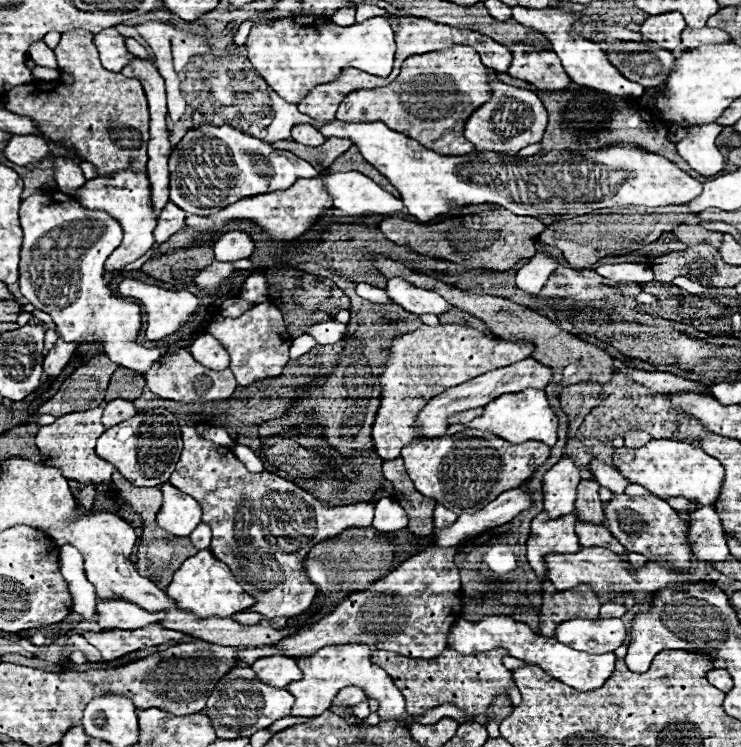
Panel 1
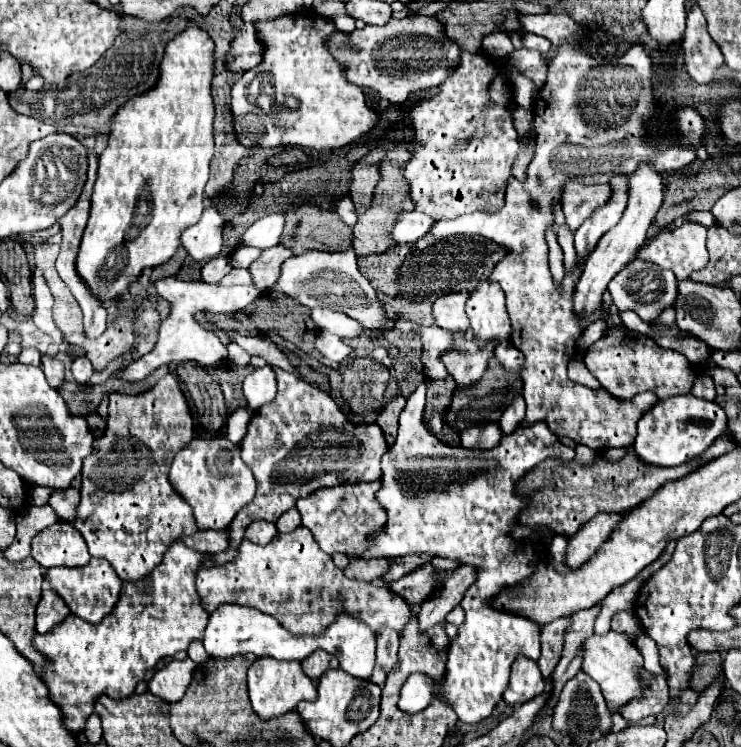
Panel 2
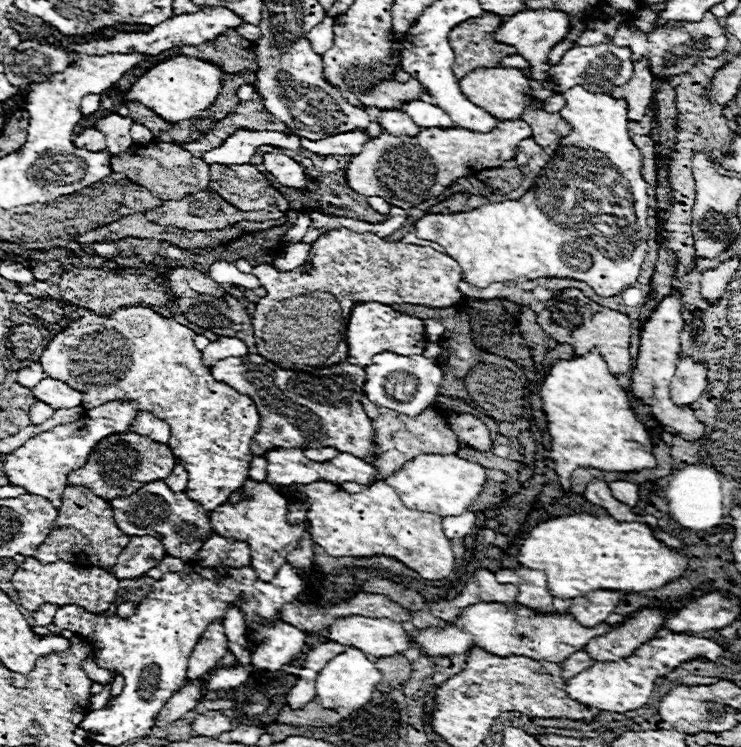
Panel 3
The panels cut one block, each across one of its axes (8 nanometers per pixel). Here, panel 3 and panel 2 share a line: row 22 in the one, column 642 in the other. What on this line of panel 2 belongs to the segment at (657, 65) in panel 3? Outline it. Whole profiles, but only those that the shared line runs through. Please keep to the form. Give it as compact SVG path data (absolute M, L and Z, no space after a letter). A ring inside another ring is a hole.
M620 612L612 618L612 630L614 632L626 632L630 634L630 638L638 638L640 634L644 634L642 630L642 622L638 622L638 616L632 616L630 612ZM666 672L644 676L642 686L646 686L646 690L642 690L642 698L634 698L634 702L628 702L620 710L622 718L630 724L636 724L646 716L660 714L664 710L664 706L668 704L668 700L670 700Z

